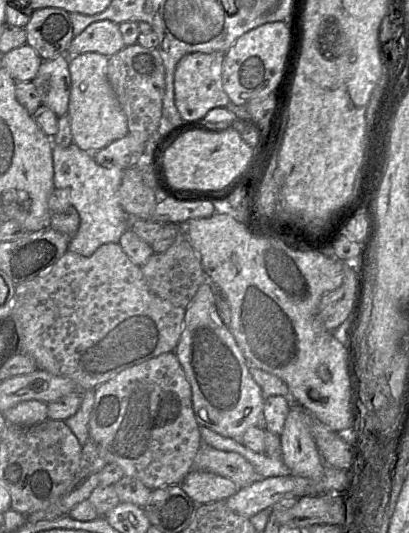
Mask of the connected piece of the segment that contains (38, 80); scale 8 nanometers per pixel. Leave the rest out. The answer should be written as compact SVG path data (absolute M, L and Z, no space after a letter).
M68 55L42 61L31 82L37 89L42 105L52 110L58 118L68 113L71 92Z

